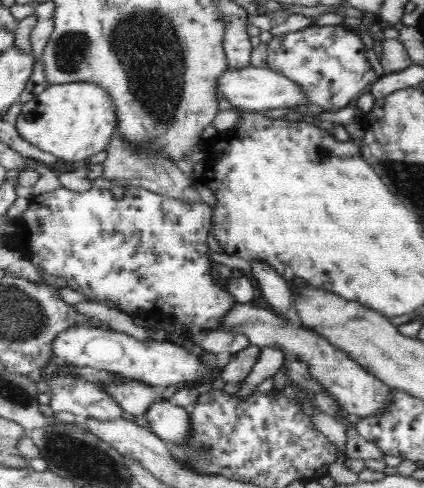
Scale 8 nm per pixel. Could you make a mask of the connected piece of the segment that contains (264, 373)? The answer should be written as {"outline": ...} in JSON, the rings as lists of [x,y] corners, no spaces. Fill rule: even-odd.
{"outline":[[[263,347],[262,355],[258,363],[247,375],[244,384],[241,387],[241,396],[243,394],[253,393],[253,389],[263,383],[265,380],[273,378],[277,374],[284,361],[287,359],[286,353],[275,348]]]}

